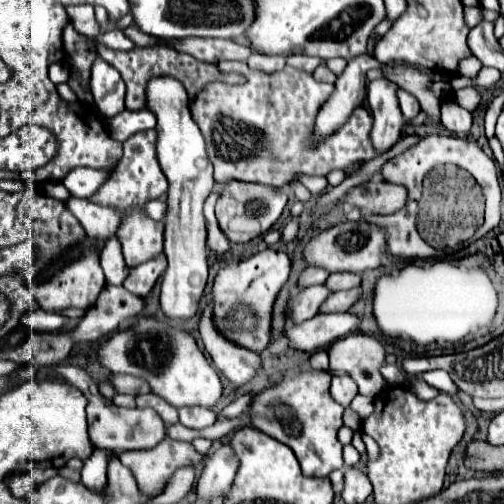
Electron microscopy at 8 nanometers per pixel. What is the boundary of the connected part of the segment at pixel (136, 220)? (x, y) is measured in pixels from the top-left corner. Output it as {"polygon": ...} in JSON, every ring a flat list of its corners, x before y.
{"polygon":[[138,210,128,212,122,226,116,232,128,268,134,268,160,254,164,242,162,234,164,234,164,222,154,222,144,214,140,214]]}

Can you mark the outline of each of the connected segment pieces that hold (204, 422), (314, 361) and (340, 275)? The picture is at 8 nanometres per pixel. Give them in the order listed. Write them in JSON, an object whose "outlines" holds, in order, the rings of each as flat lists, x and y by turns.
{"outlines":[[[180,408,180,422,188,428,202,430,206,426,212,426,216,422,216,414,208,408]],[[318,350,312,354,310,358,310,366,314,370,328,370,328,354,324,350]],[[336,272,326,280,326,286,336,292,336,290,348,290,354,286,362,284,362,274,346,274,346,272]]]}

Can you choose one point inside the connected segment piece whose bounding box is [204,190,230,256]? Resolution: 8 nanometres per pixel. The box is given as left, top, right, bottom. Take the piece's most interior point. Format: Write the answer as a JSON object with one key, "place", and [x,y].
{"place":[217,242]}

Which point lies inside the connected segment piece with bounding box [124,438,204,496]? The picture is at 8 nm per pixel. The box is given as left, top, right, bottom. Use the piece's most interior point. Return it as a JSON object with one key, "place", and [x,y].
{"place":[153,468]}

